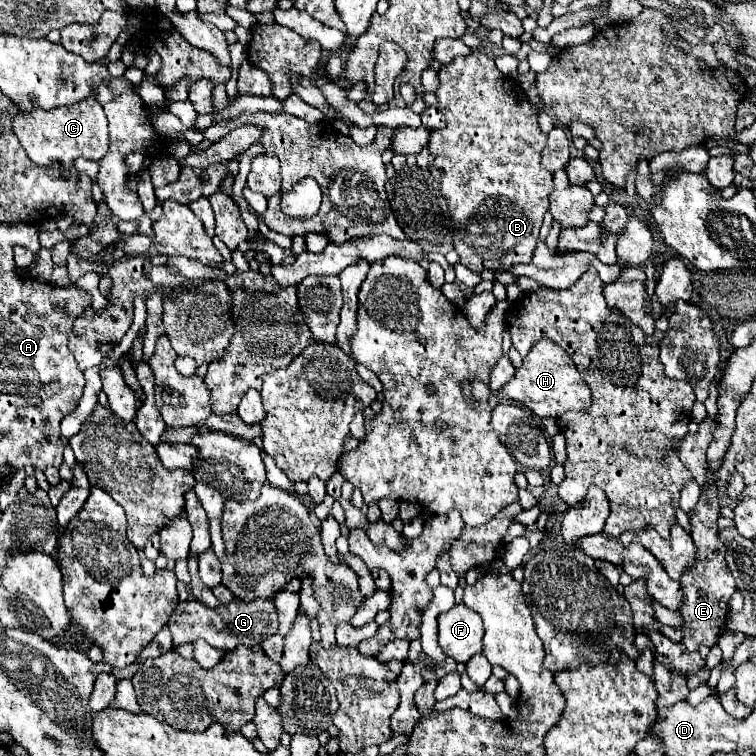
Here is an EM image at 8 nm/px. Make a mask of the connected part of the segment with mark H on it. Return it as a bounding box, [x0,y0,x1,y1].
[501,340,591,418]

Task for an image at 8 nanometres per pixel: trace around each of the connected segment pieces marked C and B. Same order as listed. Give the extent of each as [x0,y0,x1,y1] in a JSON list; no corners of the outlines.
[[13,98,109,170],[429,50,553,274]]

